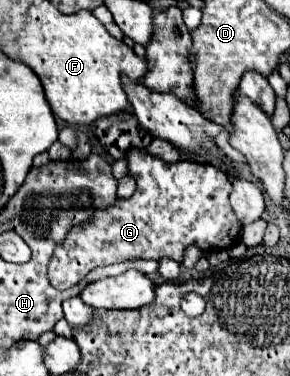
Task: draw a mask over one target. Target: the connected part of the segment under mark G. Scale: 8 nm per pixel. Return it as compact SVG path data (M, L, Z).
M129 149L125 157L129 161L129 175L137 181L137 191L129 199L119 199L89 223L71 229L71 235L55 249L49 265L53 287L69 289L99 265L163 257L181 263L187 245L217 251L239 241L241 225L229 207L231 179L227 173L195 161L165 163L143 149Z

